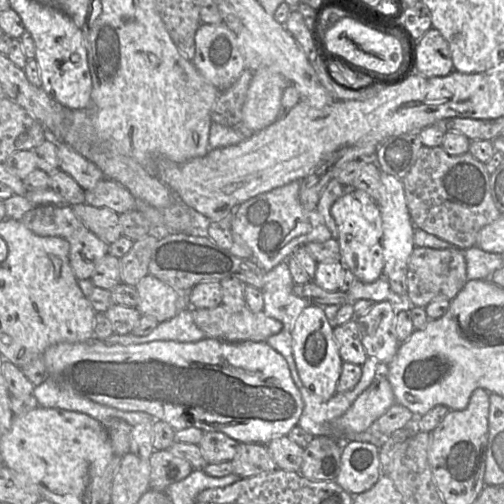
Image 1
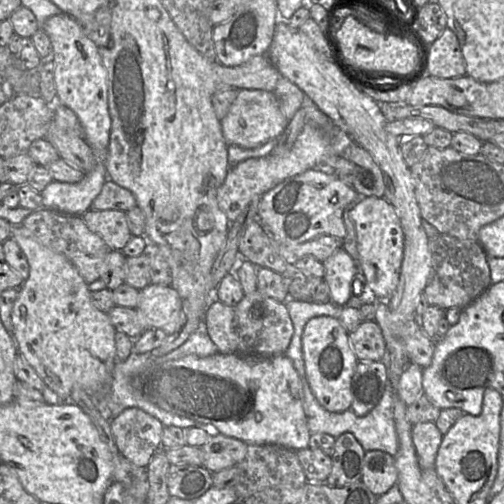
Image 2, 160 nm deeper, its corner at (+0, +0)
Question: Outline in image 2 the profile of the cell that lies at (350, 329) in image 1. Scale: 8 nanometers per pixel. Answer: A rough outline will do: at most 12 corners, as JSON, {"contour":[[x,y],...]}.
{"contour":[[375,321],[349,333],[359,362],[383,361],[386,342]]}

